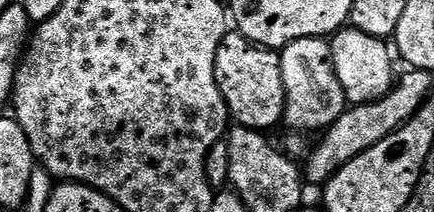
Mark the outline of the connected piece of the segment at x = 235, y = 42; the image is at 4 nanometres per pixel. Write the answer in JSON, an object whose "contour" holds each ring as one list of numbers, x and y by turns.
{"contour":[[229,31,221,39,215,60,217,87,227,104,230,120,250,129,271,131,283,120,285,111,285,83,281,75,280,54,265,49,242,37,237,31]]}

